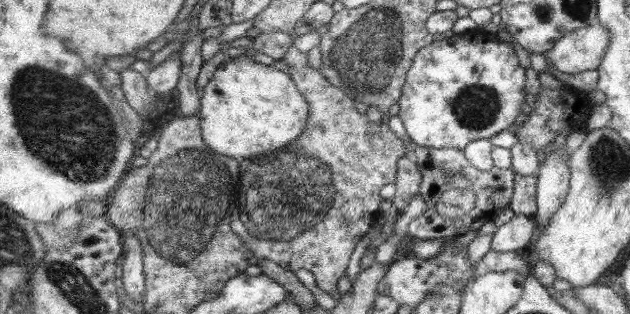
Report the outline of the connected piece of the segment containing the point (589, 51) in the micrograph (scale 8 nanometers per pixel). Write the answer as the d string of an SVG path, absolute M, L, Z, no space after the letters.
M598 22L568 32L545 51L544 58L558 72L573 74L597 70L609 50L610 32Z

